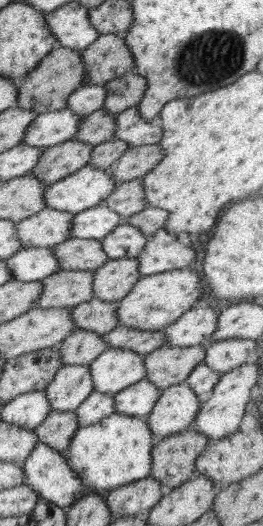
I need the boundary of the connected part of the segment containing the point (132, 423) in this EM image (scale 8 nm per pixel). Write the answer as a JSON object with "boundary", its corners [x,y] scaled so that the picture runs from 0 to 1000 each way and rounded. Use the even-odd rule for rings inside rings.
{"boundary":[[[430,785],[338,810],[308,810],[243,859],[251,880],[304,905],[327,935],[399,941],[433,928],[570,905],[586,850],[559,795]]]}

